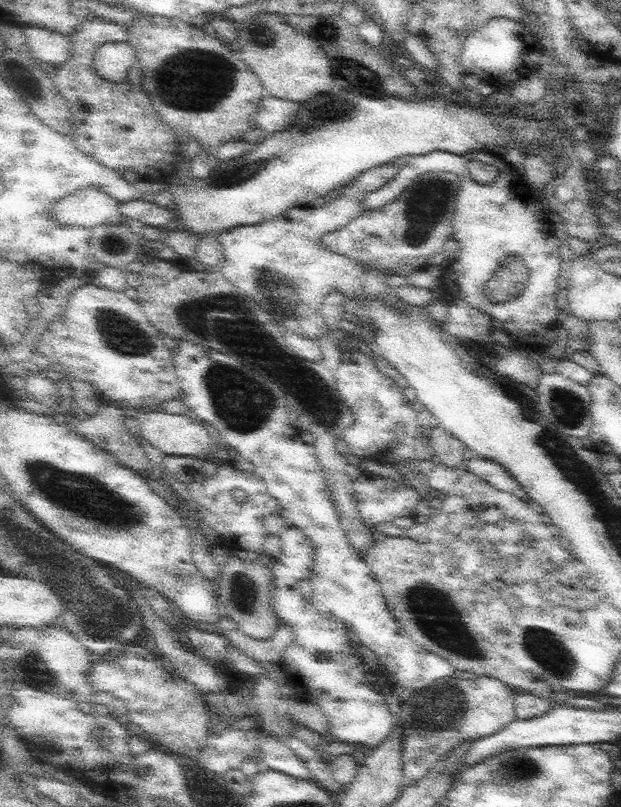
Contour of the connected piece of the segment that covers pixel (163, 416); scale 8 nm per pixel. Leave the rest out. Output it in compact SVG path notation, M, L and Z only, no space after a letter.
M138 411L134 412L134 416L140 423L142 437L165 455L196 455L206 458L207 454L213 453L213 441L204 424L190 419L186 413L168 414L168 412L156 411L146 414Z

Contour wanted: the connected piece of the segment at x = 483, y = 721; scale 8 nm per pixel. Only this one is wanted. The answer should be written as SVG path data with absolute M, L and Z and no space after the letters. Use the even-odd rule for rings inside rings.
M482 675L468 680L453 676L440 679L415 692L396 714L397 724L403 728L402 790L426 776L438 761L466 740L476 742L491 737L516 720L516 695L517 691L505 682Z

